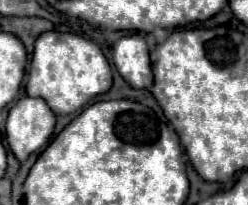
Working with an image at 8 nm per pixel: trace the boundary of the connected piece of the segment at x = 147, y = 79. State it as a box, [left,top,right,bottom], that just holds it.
[113,34,153,88]

